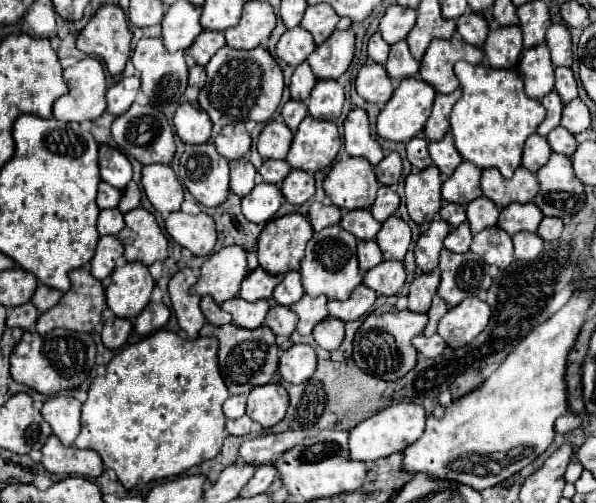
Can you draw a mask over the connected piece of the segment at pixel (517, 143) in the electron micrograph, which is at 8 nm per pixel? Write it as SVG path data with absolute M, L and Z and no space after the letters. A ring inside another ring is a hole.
M457 62L455 74L459 78L461 92L463 92L463 96L453 106L453 112L451 112L451 132L455 138L455 148L459 150L463 160L473 162L477 168L493 166L505 178L511 178L515 168L521 164L521 152L523 152L523 144L525 144L527 136L537 132L537 126L545 118L543 104L533 98L527 98L523 84L521 84L521 76L517 70L495 70L495 68L489 68L483 64L475 66L469 62Z

